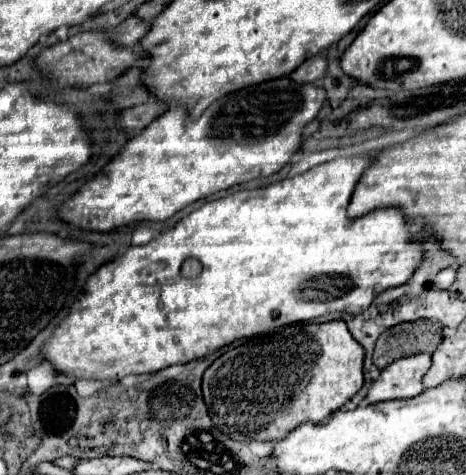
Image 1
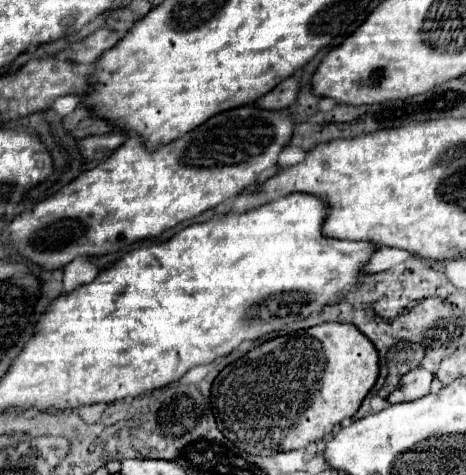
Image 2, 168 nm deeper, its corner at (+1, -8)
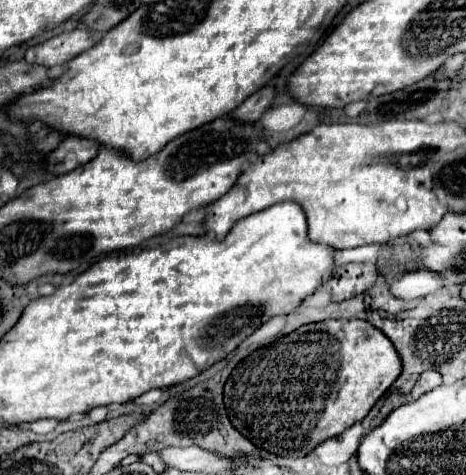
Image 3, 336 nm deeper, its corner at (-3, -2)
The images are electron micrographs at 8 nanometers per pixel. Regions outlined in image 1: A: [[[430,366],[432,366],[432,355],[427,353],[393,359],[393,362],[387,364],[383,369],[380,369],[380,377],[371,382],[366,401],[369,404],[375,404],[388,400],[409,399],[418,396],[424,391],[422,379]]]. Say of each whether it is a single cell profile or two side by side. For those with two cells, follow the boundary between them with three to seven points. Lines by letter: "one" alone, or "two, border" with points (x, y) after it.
A: one

